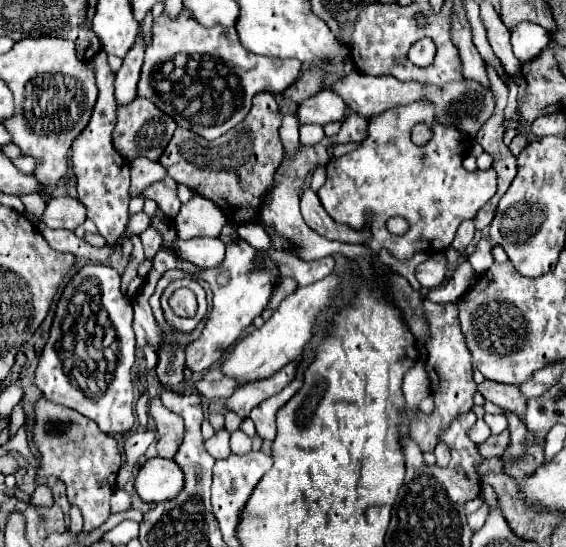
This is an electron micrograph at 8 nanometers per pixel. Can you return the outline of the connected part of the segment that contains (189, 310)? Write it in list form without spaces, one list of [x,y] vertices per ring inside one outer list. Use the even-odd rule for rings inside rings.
[[[188,288],[176,290],[170,298],[170,306],[180,316],[192,316],[192,314],[196,314],[196,296]]]

